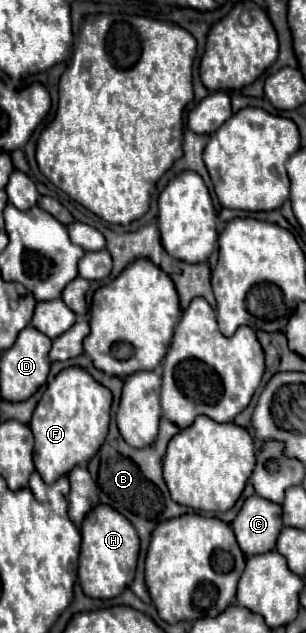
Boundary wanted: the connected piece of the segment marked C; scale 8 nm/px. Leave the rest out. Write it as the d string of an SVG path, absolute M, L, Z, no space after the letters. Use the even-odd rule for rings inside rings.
M255 494L245 500L231 528L237 536L239 548L247 556L265 554L267 550L275 548L277 536L283 528L281 506Z

